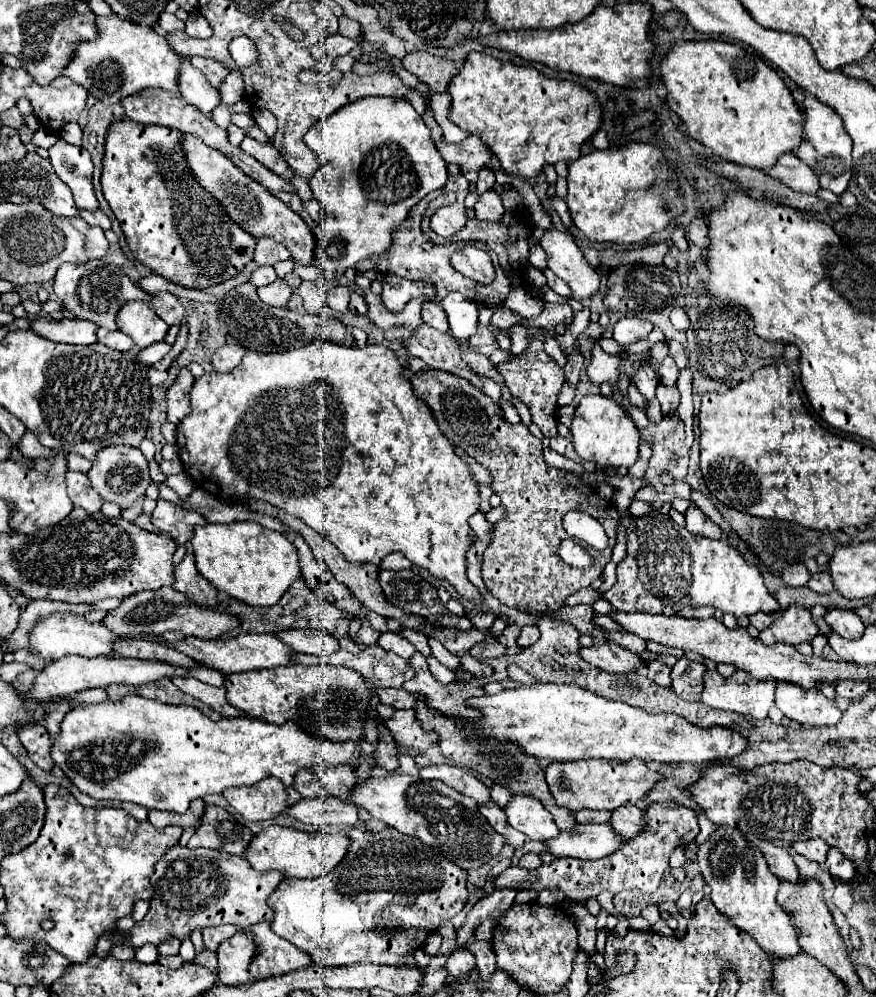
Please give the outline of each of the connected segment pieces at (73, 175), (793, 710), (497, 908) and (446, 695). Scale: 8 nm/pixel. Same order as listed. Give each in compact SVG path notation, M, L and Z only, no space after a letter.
M60 139L48 149L48 153L56 175L70 187L78 209L96 211L98 199L92 187L94 167L88 151L84 151L84 147L74 147Z
M776 683L776 707L788 717L808 725L836 725L842 711L834 701L816 691L804 691L794 683Z
M496 887L492 895L480 899L468 913L466 921L462 923L462 927L458 927L456 931L456 945L462 947L466 945L466 941L472 939L472 933L474 933L474 927L480 925L482 921L486 919L494 919L498 921L500 917L504 917L504 911L510 909L510 905L514 903L514 897L516 897L516 889L512 887Z
M414 653L412 659L408 659L410 667L416 669L416 675L404 683L404 689L408 693L414 693L416 697L424 699L424 703L440 713L448 713L448 715L456 715L456 717L468 717L474 719L478 713L474 709L466 709L464 701L462 701L462 691L459 690L459 684L453 682L450 684L442 684L436 681L430 671L428 671L428 663L424 659L422 653Z

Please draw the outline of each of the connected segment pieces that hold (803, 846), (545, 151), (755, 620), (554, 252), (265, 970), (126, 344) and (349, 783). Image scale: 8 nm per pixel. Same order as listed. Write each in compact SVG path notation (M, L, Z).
M808 839L808 841L794 841L792 849L798 855L804 855L810 861L816 863L824 863L826 861L826 853L828 853L828 843L824 843L824 839Z
M484 53L468 55L460 73L450 81L448 93L452 95L452 109L448 119L468 133L480 133L482 141L498 157L502 171L524 179L540 175L546 165L578 159L582 143L586 143L602 123L602 107L596 99L596 93L572 81L550 79L534 67L518 67Z
M754 613L754 615L750 615L750 617L748 617L748 621L750 621L750 625L752 625L752 627L756 627L758 631L762 631L764 627L768 627L768 625L774 621L774 615Z
M552 227L550 233L544 233L540 239L540 247L548 255L548 269L552 269L556 277L564 279L570 285L574 299L586 301L598 293L600 275L584 259L582 251L568 231L558 231Z
M258 923L256 927L250 927L246 935L252 937L260 949L256 959L250 963L252 981L284 975L288 971L296 971L312 963L308 953L298 951L292 943L280 939L270 929L270 923Z
M98 329L98 341L104 343L110 349L116 351L130 351L134 347L132 339L124 335L122 331L108 331L108 329Z
M328 767L322 771L314 769L314 773L322 779L326 795L338 797L340 801L346 801L346 803L350 801L352 787L356 785L354 767Z

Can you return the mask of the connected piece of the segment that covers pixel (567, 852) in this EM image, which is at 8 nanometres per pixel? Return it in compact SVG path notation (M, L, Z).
M608 823L604 825L578 825L576 831L560 831L556 839L546 845L554 857L576 857L576 859L602 859L614 853L626 839L616 835Z

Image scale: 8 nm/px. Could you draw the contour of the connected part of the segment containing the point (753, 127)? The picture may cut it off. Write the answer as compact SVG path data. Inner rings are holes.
M676 41L660 61L660 75L666 87L666 105L684 121L686 133L706 145L716 157L746 167L766 169L784 153L790 153L800 143L804 117L790 95L782 77L768 67L756 49L734 41Z

